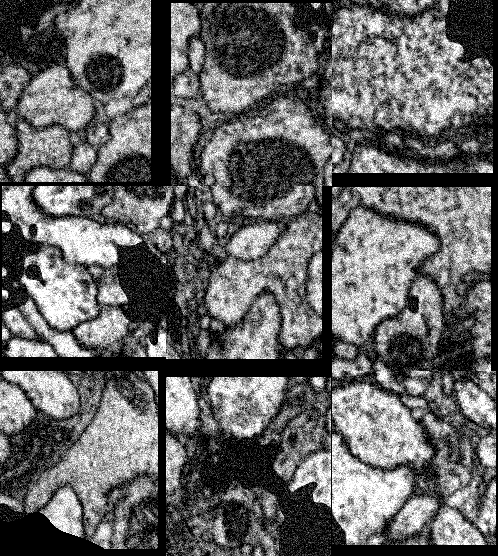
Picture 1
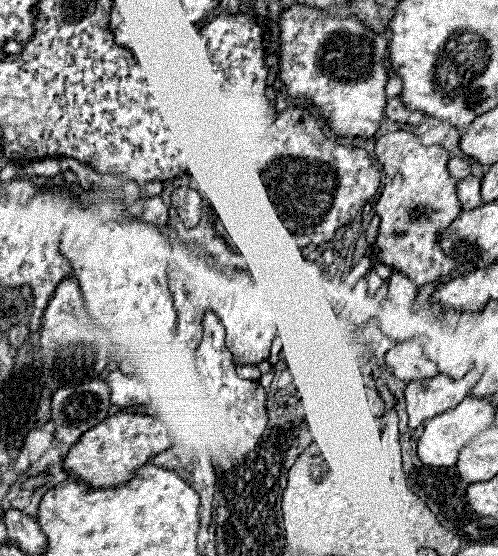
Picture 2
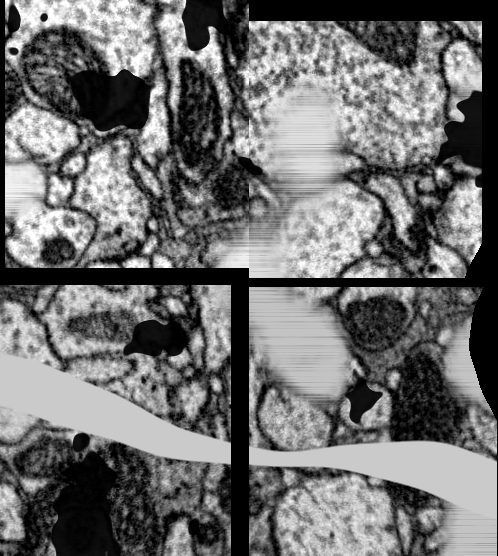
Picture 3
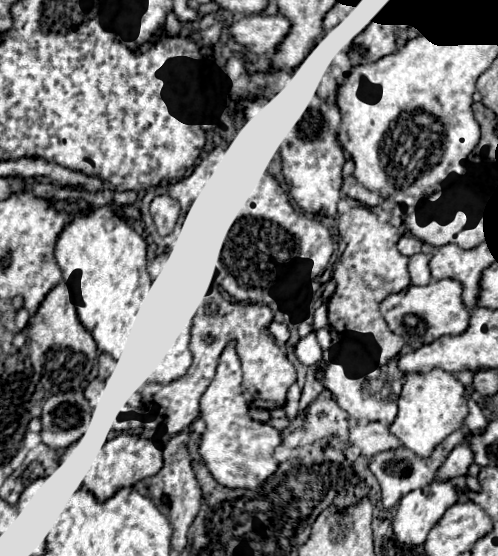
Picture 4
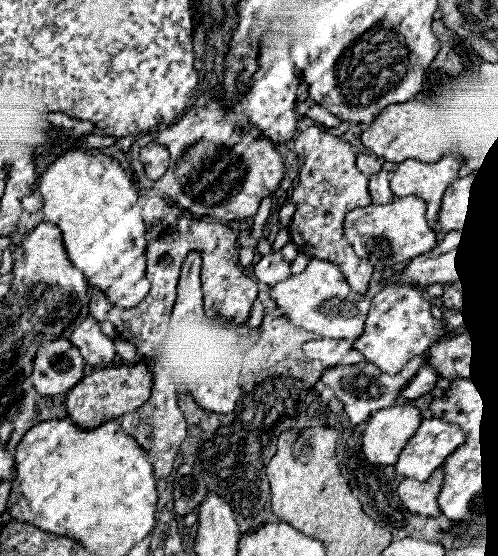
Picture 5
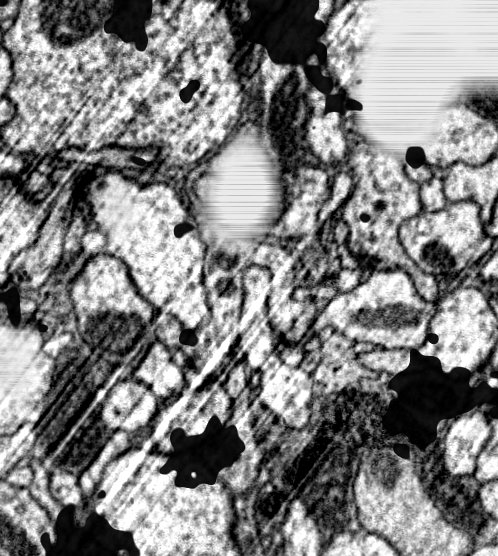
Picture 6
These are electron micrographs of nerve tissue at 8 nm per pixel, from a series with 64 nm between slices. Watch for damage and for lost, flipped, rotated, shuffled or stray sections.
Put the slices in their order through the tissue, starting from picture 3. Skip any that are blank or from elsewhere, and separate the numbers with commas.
3, 6, 5, 4, 2, 1

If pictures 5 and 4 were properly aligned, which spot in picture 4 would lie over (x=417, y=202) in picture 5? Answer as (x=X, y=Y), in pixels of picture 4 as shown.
(x=450, y=284)

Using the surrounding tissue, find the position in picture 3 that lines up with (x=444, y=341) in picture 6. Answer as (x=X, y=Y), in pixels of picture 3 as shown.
(x=31, y=353)

